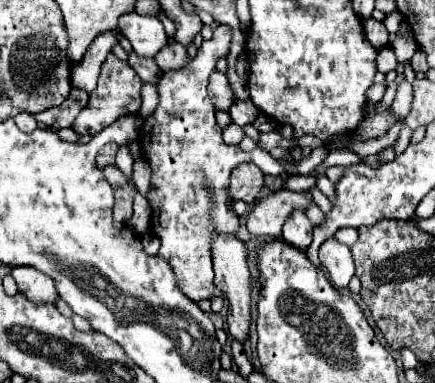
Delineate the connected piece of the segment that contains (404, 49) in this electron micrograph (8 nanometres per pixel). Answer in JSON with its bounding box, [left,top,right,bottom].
[392,37,416,63]

